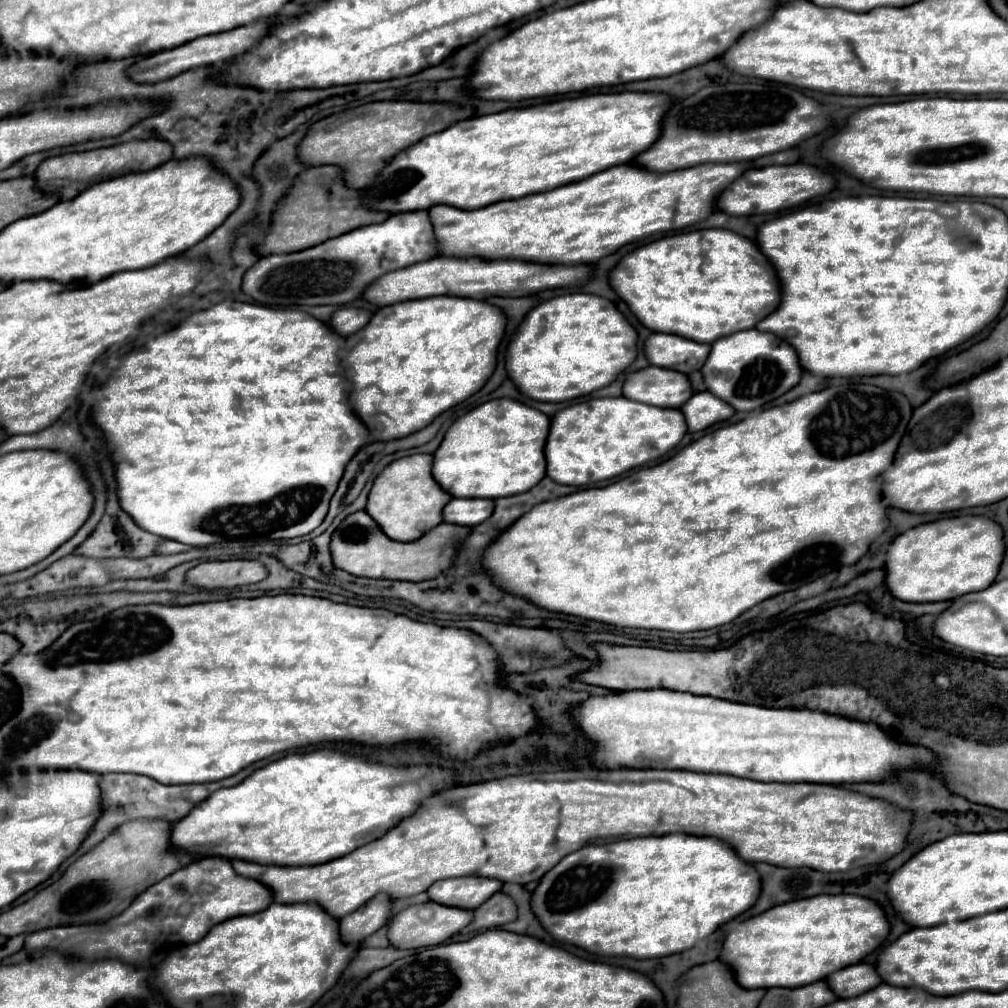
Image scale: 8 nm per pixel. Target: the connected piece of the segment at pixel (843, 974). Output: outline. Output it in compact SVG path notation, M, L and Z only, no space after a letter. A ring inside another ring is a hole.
M858 963L834 973L834 977L828 977L826 981L832 985L834 993L840 999L848 999L848 997L856 997L874 989L876 985L882 983L882 977L874 969L874 965Z

